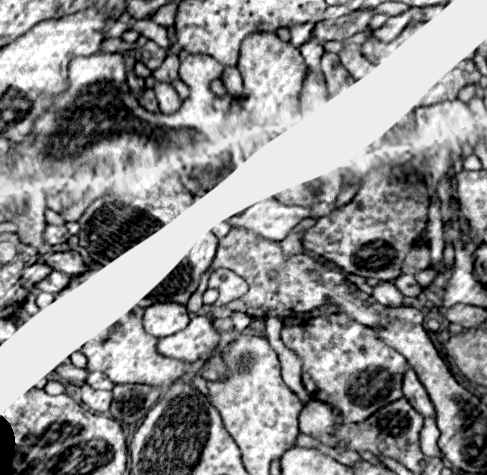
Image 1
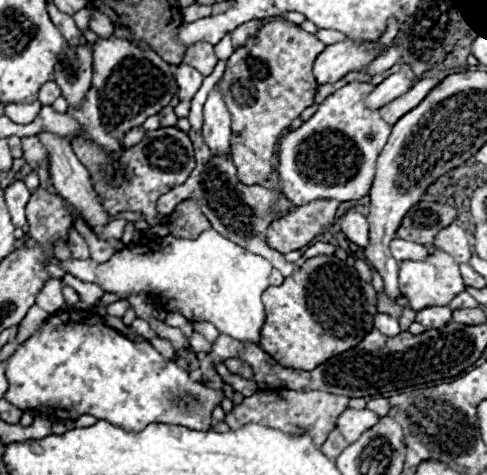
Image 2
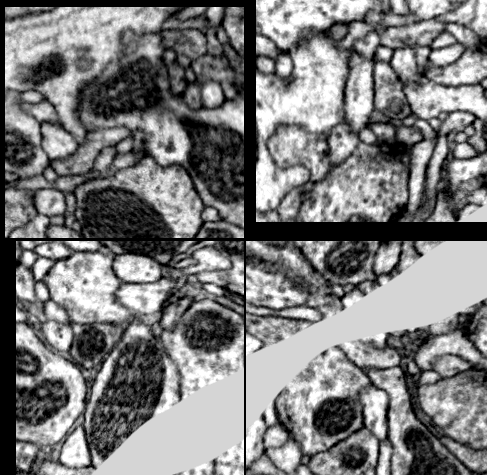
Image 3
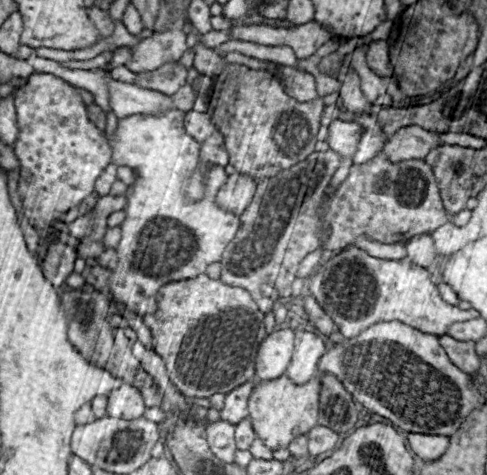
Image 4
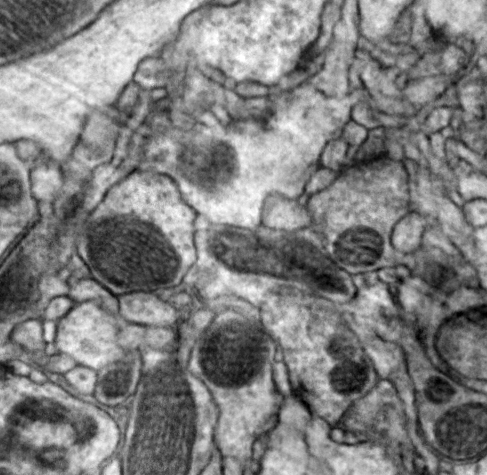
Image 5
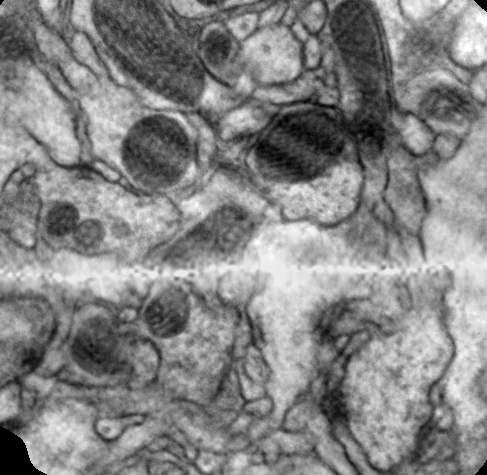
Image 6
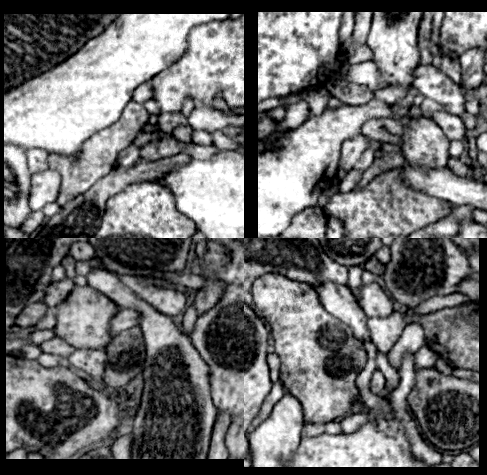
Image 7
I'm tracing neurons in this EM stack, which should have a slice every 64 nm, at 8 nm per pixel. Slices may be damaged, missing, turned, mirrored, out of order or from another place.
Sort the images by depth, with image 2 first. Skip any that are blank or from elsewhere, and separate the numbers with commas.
2, 7, 6, 5, 4, 3, 1

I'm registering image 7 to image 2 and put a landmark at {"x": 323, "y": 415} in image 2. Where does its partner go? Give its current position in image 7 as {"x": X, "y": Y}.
{"x": 68, "y": 173}

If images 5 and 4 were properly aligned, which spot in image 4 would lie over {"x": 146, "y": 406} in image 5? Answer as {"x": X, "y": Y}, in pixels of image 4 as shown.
{"x": 368, "y": 387}

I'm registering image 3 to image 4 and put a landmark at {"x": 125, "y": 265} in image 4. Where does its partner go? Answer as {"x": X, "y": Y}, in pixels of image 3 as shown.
{"x": 198, "y": 124}

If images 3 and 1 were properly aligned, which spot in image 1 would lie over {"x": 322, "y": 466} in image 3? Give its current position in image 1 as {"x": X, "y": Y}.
{"x": 365, "y": 437}

